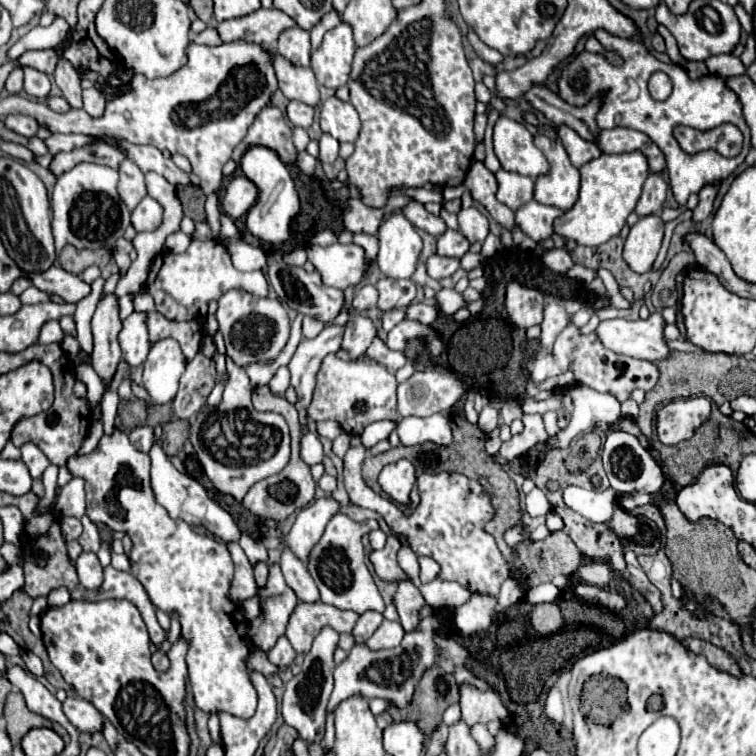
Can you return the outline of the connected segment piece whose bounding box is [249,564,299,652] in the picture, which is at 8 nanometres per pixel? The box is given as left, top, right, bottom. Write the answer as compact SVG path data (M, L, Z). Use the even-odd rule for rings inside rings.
M273 564L269 568L269 580L265 590L259 592L261 596L261 616L255 618L249 626L249 640L253 646L269 652L275 642L285 634L287 622L299 604L295 592L287 586L281 568Z

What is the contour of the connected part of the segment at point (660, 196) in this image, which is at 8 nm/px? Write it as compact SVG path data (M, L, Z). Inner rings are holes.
M649 174L649 178L643 184L643 194L635 206L637 216L649 216L657 214L665 202L667 194L667 182L661 174Z

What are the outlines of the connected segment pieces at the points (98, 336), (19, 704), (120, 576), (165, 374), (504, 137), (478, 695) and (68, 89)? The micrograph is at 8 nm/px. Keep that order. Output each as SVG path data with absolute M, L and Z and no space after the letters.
M107 294L99 300L91 320L91 328L93 328L91 366L97 370L103 382L109 382L121 360L121 348L117 342L117 334L121 330L121 318L119 318L119 298L115 294Z
M11 692L5 700L5 720L7 720L7 734L11 738L11 742L17 746L21 742L21 738L31 730L31 728L51 728L55 730L63 740L65 744L69 742L69 734L67 730L53 722L53 720L47 720L39 714L33 714L27 706L25 706L25 700L23 700L23 694L21 692Z
M107 566L105 568L105 582L103 586L93 592L95 600L107 600L107 598L125 598L129 602L133 602L145 624L147 624L147 630L149 630L149 636L151 636L151 642L155 646L161 646L165 642L165 630L161 628L161 624L157 622L157 616L155 616L155 606L147 594L147 590L143 588L143 584L129 572L121 572L121 570L115 570L113 566Z
M163 338L151 346L145 360L143 386L149 392L153 404L167 404L175 398L185 364L187 360L177 340Z
M499 116L493 126L495 156L509 172L537 178L549 172L549 162L533 144L533 134L517 120Z
M461 684L461 712L463 720L473 726L475 722L491 722L491 720L505 720L509 716L509 710L503 706L499 696L493 690L479 692L471 686Z
M59 62L55 70L55 82L61 88L65 100L71 104L71 108L83 108L81 100L81 80L79 72L69 66L69 62Z

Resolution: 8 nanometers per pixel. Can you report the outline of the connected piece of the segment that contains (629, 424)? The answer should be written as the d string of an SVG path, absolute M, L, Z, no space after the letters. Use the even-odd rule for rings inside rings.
M621 420L621 430L625 430L625 432L629 432L629 434L633 434L639 442L641 442L641 446L643 448L649 448L649 442L647 442L647 438L641 434L641 430L637 428L637 424L633 422L633 420Z

